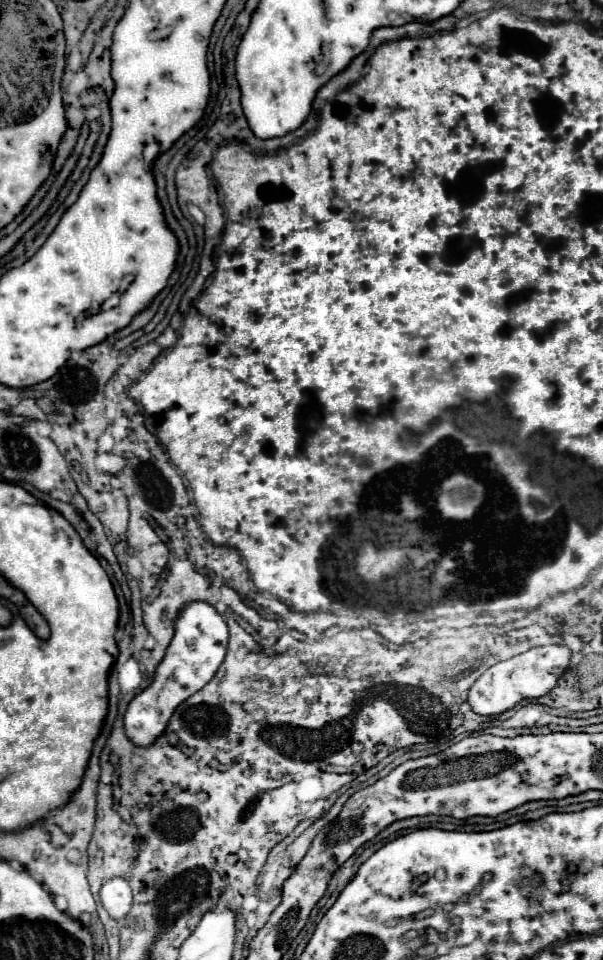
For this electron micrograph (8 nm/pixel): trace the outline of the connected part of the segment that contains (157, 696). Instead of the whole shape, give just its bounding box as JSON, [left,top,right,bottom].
[125,600,227,748]

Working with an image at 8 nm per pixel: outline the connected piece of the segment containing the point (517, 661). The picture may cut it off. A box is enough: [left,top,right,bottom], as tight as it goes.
[469,644,573,716]

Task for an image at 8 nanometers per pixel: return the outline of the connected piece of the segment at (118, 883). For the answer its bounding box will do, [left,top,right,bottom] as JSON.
[99,878,133,918]

